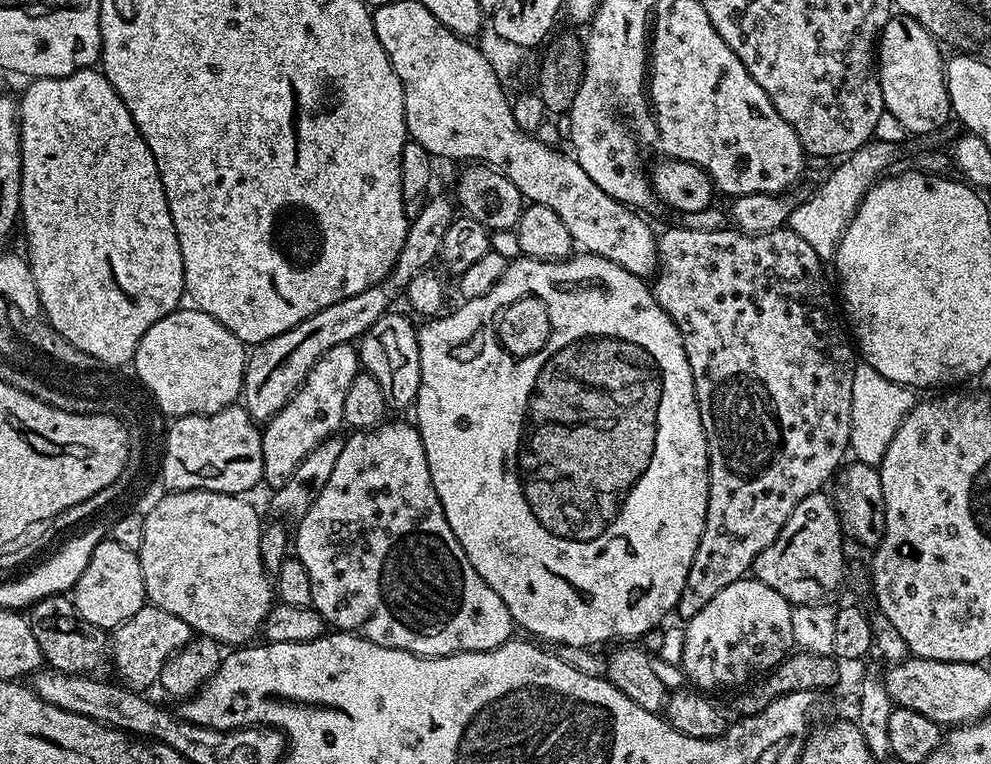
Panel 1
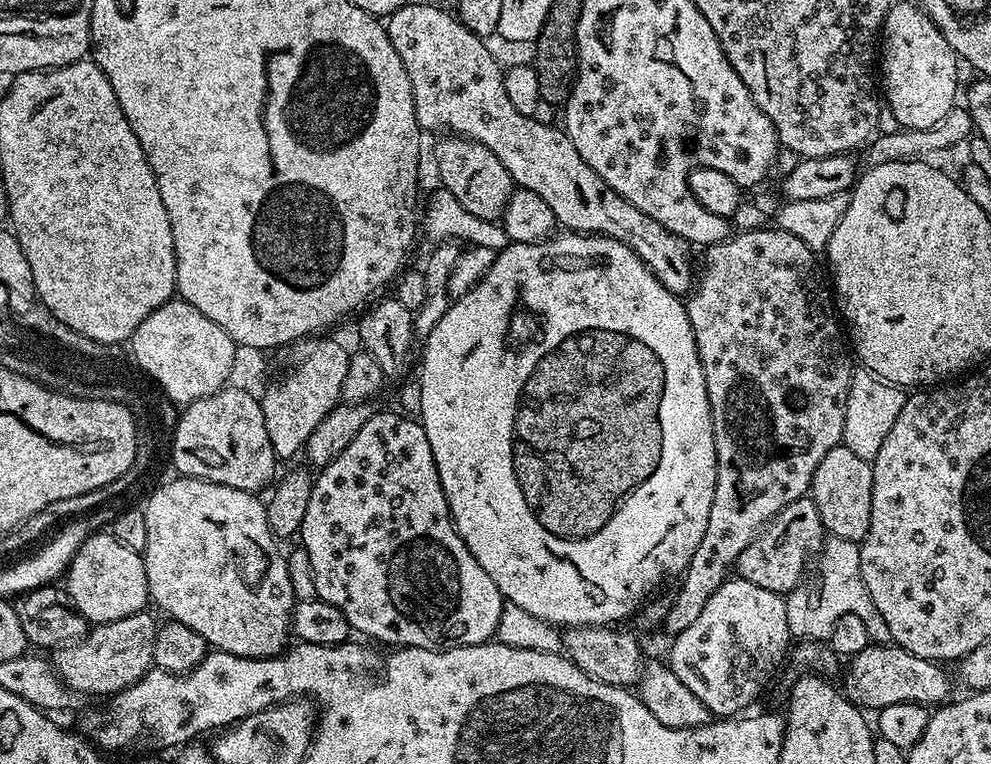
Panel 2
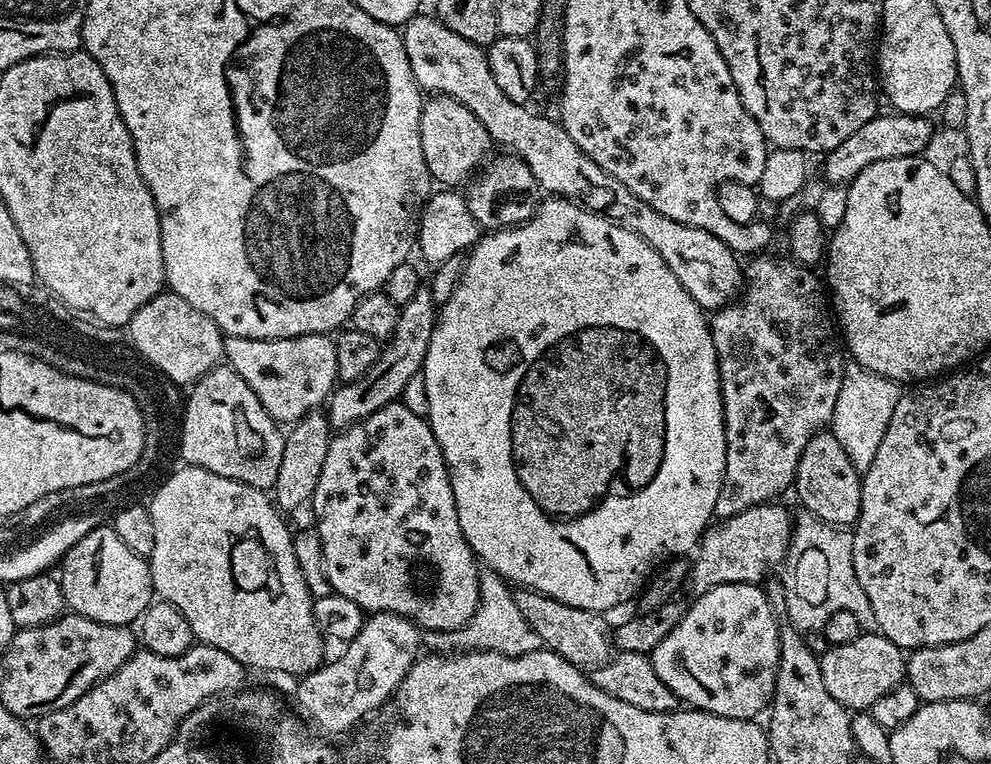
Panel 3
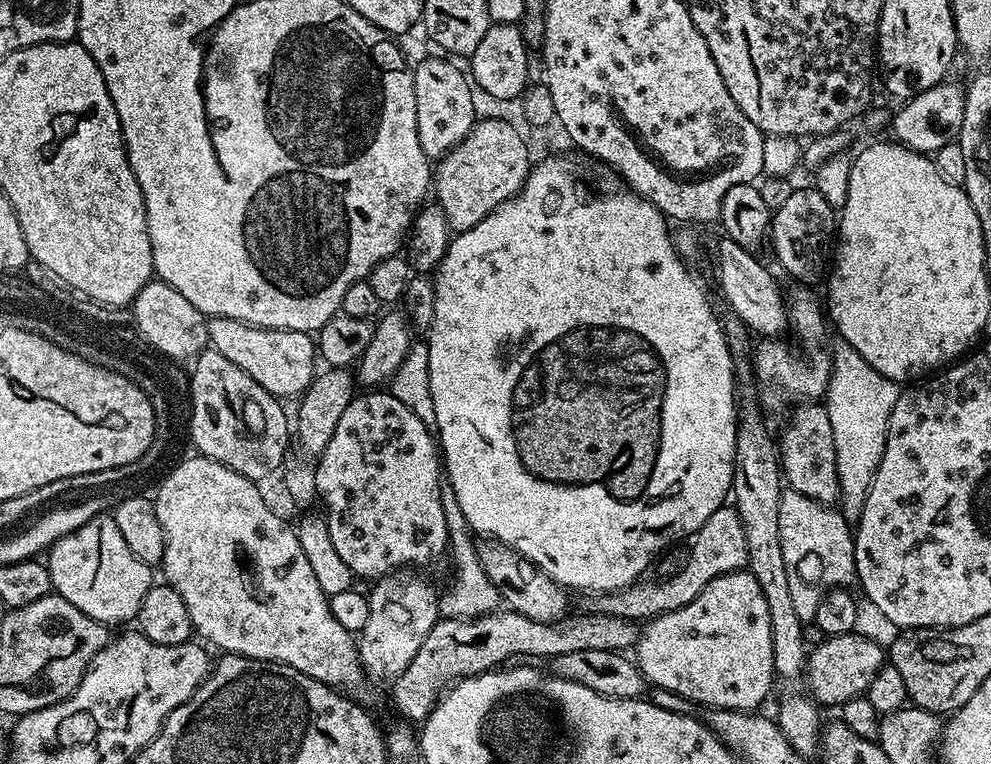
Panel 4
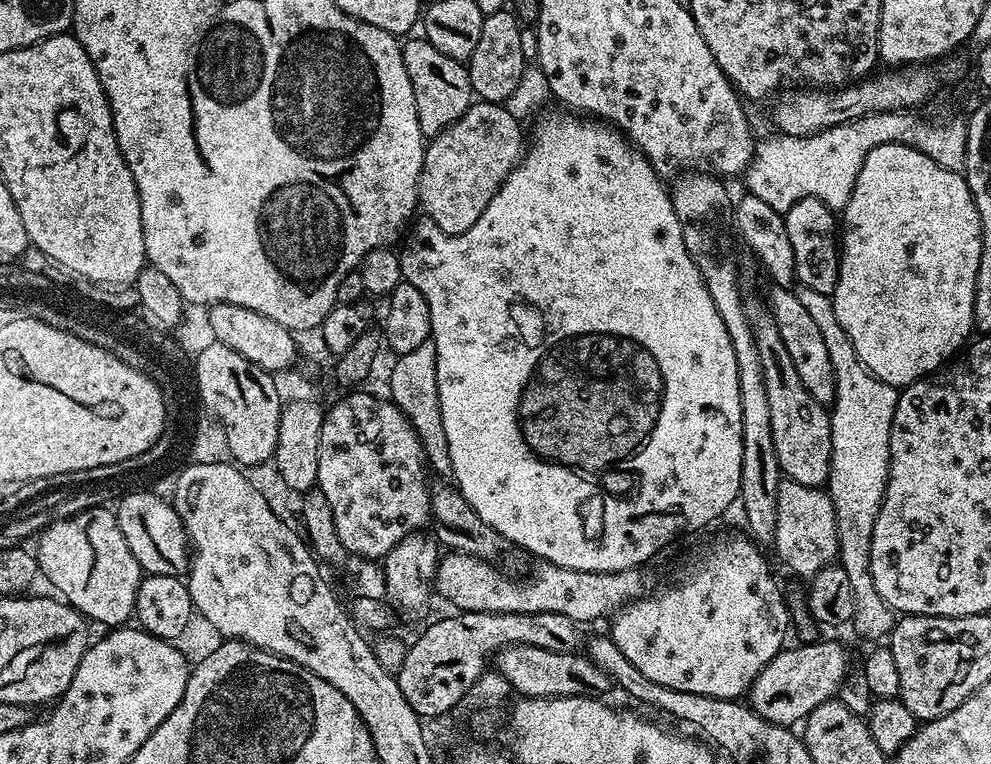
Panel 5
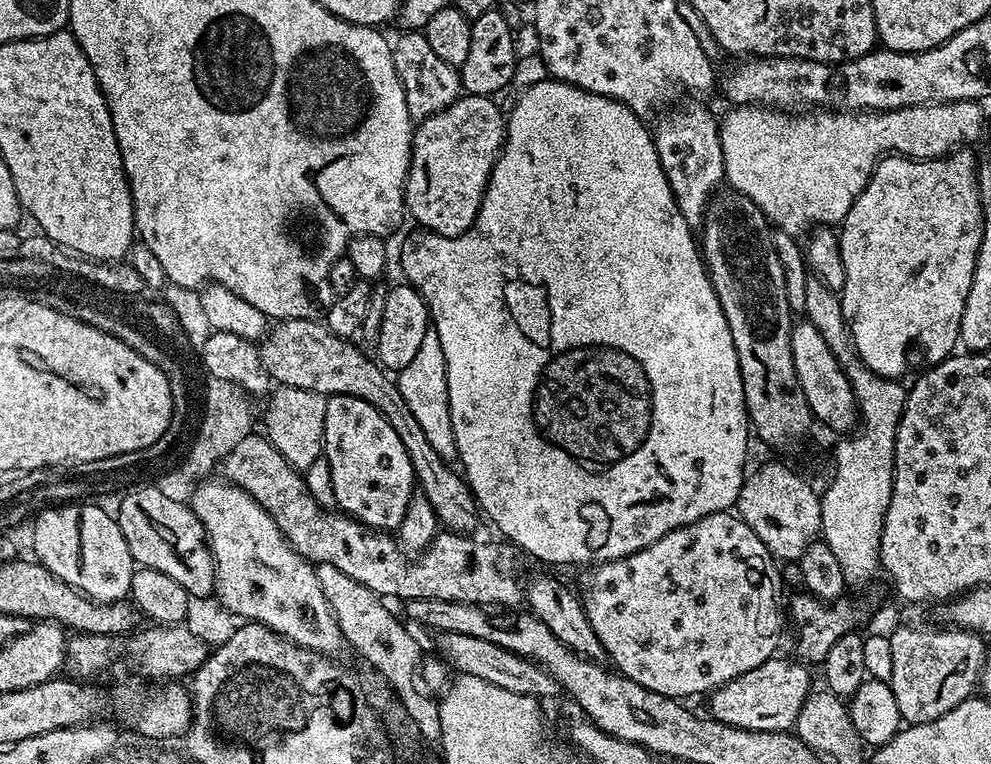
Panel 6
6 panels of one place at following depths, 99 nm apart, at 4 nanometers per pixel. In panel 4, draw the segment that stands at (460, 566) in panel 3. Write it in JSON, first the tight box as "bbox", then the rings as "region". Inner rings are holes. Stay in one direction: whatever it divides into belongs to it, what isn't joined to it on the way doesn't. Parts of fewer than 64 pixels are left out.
{"bbox":[314,390,448,582],"region":[[[368,390],[363,394],[353,396],[350,406],[346,406],[346,411],[342,413],[342,418],[339,420],[337,428],[334,429],[334,435],[330,437],[330,442],[318,458],[314,469],[319,499],[322,504],[324,500],[325,510],[323,509],[323,511],[326,513],[334,549],[338,552],[338,557],[346,562],[353,577],[360,579],[361,576],[362,579],[368,580],[367,582],[376,582],[397,570],[407,569],[404,568],[407,564],[428,564],[435,556],[445,555],[448,548],[448,536],[445,515],[442,510],[442,453],[438,447],[437,437],[429,425],[424,424],[421,418],[418,418],[417,414],[410,410],[409,406],[404,406],[398,398],[392,396],[390,391]]]}

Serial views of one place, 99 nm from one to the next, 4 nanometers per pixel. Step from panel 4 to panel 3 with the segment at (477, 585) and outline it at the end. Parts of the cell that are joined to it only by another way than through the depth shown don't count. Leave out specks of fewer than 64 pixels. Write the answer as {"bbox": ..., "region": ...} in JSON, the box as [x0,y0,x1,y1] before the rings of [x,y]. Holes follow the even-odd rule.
{"bbox":[425,569,543,657],"region":[[[483,569],[479,580],[479,606],[471,621],[458,631],[434,634],[425,639],[425,647],[432,652],[450,654],[463,648],[477,651],[502,653],[506,657],[521,657],[522,654],[534,653],[543,649],[541,638],[535,633],[522,612],[518,609],[513,591],[503,577],[492,569]]]}

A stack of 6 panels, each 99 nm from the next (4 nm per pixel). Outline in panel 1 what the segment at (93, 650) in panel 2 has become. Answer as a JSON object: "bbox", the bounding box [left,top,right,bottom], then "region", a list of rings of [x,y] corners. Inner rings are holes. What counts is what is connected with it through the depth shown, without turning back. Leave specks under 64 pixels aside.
{"bbox":[110,603,194,690],"region":[[[145,603],[134,618],[122,622],[111,633],[110,636],[110,664],[116,667],[119,683],[133,690],[148,690],[148,687],[155,685],[162,674],[162,666],[170,657],[182,650],[192,640],[194,633],[182,618],[175,614],[166,614],[157,604]]]}

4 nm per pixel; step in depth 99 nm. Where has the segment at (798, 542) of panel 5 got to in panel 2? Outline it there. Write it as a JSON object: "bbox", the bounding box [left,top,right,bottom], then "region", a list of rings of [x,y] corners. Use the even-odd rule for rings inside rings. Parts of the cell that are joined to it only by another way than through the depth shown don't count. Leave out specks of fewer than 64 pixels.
{"bbox":[786,536,892,644],"region":[[[828,536],[823,541],[822,553],[824,557],[820,560],[820,581],[816,584],[816,596],[810,593],[800,593],[800,590],[793,590],[786,596],[786,618],[788,619],[788,631],[797,641],[806,639],[820,639],[828,641],[830,630],[834,630],[834,622],[842,618],[842,614],[858,614],[862,618],[862,623],[866,625],[866,634],[873,644],[886,644],[892,639],[890,626],[886,626],[886,618],[878,614],[878,606],[870,598],[866,590],[866,582],[862,582],[860,573],[860,545],[854,540],[843,540],[837,536]]]}

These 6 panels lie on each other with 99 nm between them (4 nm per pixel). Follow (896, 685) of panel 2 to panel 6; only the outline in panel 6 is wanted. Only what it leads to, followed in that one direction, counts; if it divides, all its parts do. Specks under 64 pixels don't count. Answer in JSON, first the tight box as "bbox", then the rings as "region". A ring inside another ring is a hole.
{"bbox":[707,659,814,732],"region":[[[780,659],[762,662],[762,666],[754,666],[754,670],[746,670],[746,674],[738,674],[738,678],[713,690],[707,697],[707,715],[723,724],[751,732],[786,732],[795,729],[798,710],[802,710],[802,702],[806,702],[814,684],[803,663]]]}

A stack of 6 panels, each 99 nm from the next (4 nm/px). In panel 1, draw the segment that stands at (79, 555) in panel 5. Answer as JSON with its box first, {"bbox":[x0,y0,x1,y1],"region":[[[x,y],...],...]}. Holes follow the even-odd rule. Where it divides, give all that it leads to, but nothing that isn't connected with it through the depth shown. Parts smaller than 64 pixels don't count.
{"bbox":[70,538,146,630],"region":[[[111,538],[98,542],[70,599],[86,622],[105,630],[114,630],[122,622],[134,618],[134,614],[138,614],[138,610],[142,610],[146,603],[139,555],[126,550],[126,546],[118,546],[118,542]]]}

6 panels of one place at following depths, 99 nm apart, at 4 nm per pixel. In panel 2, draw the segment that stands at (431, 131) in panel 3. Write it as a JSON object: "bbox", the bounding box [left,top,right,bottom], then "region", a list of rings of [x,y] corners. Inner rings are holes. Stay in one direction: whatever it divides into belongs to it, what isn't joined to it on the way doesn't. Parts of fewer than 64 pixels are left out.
{"bbox":[436,134,512,221],"region":[[[455,134],[445,137],[445,140],[436,144],[436,172],[441,180],[439,183],[446,191],[454,194],[470,214],[490,221],[499,221],[508,207],[508,201],[512,199],[512,176],[502,166],[502,162],[498,162],[498,158],[494,158],[494,154],[477,140]]]}

